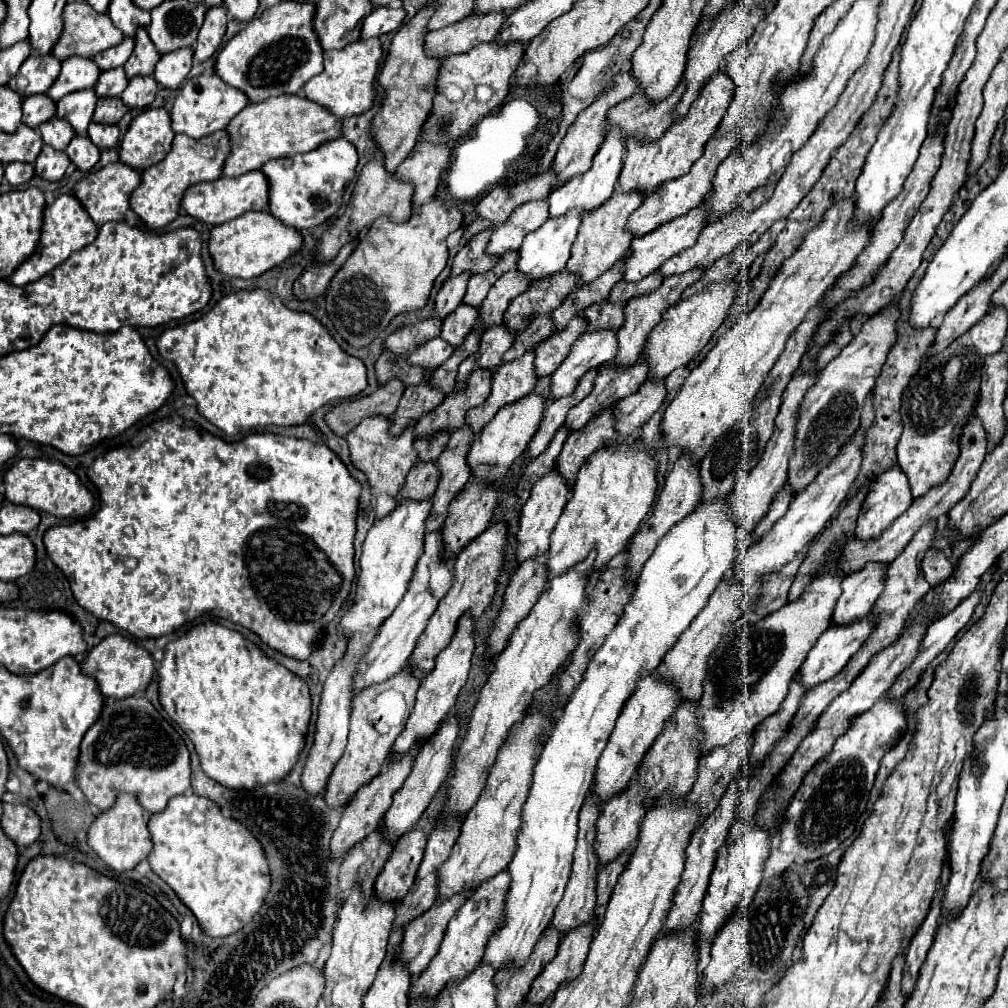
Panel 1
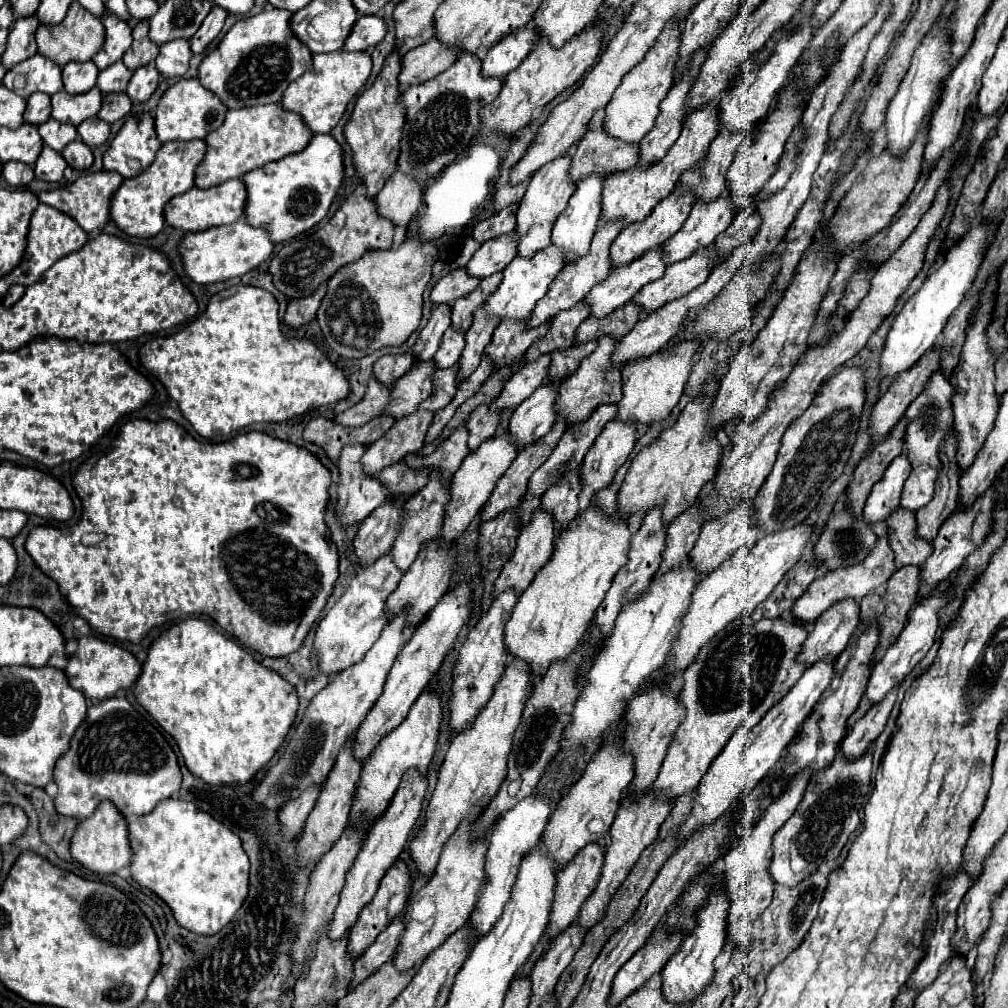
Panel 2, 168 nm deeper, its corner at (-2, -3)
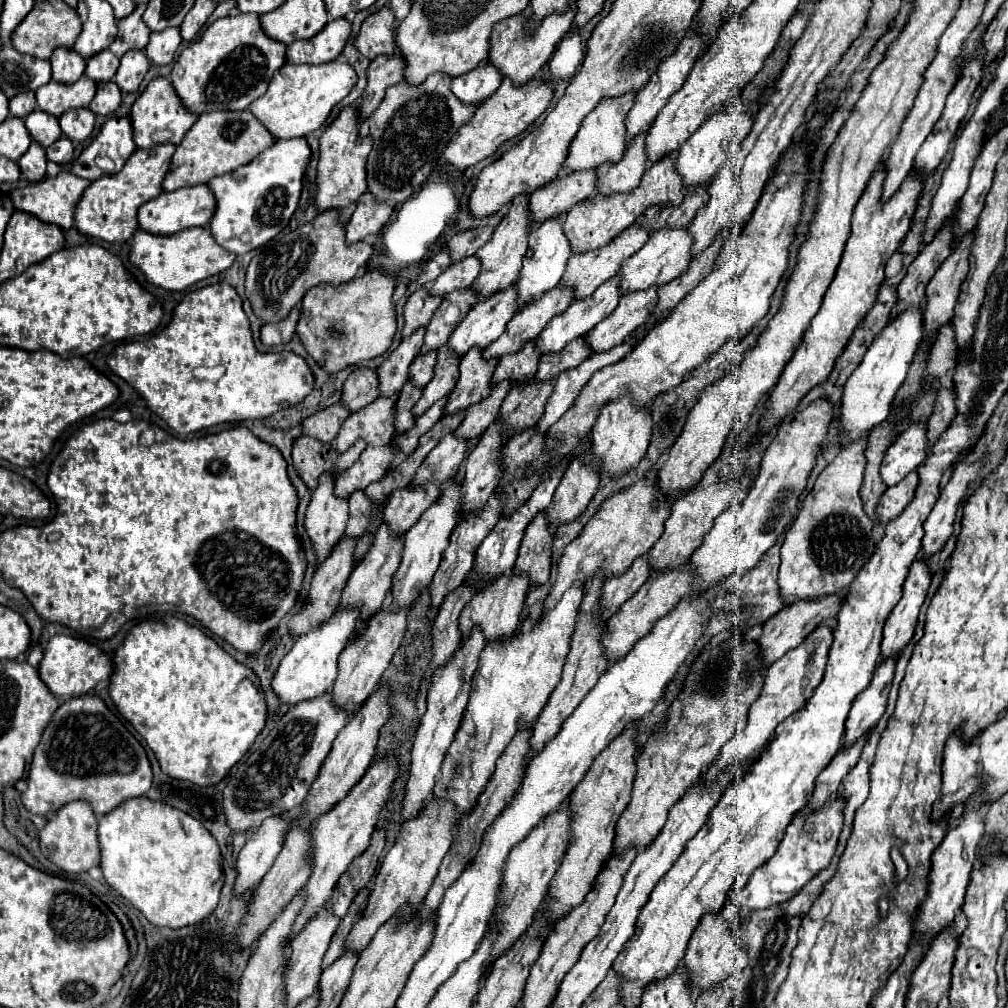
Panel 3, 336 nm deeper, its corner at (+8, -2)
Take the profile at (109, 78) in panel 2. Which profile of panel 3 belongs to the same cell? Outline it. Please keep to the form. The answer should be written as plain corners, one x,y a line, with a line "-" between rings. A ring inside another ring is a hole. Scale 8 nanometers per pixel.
105,49
105,51
95,53
93,57
89,57
85,75
87,75
89,79
93,79
95,83
99,83
99,81
109,81
109,79
115,77
117,67
119,67
119,57
113,55
109,49

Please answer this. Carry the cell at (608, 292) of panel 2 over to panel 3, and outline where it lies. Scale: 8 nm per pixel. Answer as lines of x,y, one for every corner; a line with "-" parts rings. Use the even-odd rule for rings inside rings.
611,277
609,281
605,281
595,293
593,293
593,299
583,299
583,301
573,301
561,315
553,317
553,321
549,321
549,325
539,333
539,337
535,339
535,347
541,355
545,353
559,353
565,349
565,345
573,339
579,339
583,337
585,333
589,333
589,329
593,329
601,319
605,319
607,315
613,313
613,309
617,307
617,301
619,301
619,277

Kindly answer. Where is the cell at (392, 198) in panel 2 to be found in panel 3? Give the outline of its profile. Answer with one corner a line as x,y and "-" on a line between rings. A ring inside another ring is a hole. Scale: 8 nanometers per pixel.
369,193
361,195
357,201
357,209
345,227
347,245
365,241
365,237
379,235
379,231
389,223
391,215
393,215
393,207
387,207
385,203
375,205

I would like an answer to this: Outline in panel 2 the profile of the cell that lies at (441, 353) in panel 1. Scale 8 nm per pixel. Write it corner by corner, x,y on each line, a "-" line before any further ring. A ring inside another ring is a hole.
433,360
417,362
407,374
403,374
403,378
395,382
395,390
393,390
395,400
383,410
383,414
391,414
395,418
403,418
411,414
419,406
419,402
431,396
433,390
431,374
435,374

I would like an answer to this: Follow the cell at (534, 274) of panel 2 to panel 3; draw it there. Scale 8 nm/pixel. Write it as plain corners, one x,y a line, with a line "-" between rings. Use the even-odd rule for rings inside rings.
513,287
495,293
483,303
477,303
455,327
447,339
447,347
459,359
473,347
485,349
505,331
505,325
515,317
515,307
517,303

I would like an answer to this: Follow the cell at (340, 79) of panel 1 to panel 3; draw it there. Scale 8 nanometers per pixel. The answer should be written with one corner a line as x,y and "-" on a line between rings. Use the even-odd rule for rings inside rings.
329,61
323,65
285,63
273,75
267,93
257,97
257,101
249,105
249,111
253,113
253,117
257,117
257,121
261,121
261,125
265,125
265,129
269,129
273,139
303,137
325,123
333,105
349,95
355,81
357,75
345,61

